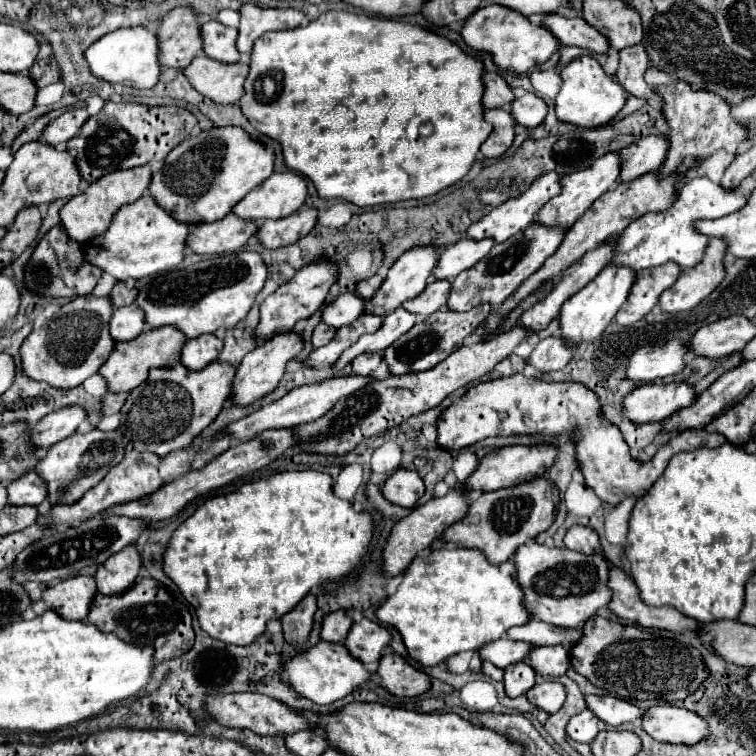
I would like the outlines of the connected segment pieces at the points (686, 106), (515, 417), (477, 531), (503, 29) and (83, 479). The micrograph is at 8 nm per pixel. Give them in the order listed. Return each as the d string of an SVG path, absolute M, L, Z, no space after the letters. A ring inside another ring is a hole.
M687 82L655 86L655 90L663 96L663 112L671 126L671 132L669 132L671 148L661 168L661 176L673 174L677 168L681 168L685 162L691 162L693 158L699 158L703 162L707 156L711 156L721 148L735 154L739 146L747 140L747 134L749 134L747 126L743 126L731 116L731 106L719 94L707 92L707 90L693 90Z
M513 374L507 378L495 378L479 382L469 388L457 404L451 404L441 412L437 422L437 446L443 450L461 450L489 436L521 436L521 434L569 434L575 444L575 460L583 472L585 484L609 504L619 504L625 496L643 496L647 488L663 474L669 460L679 452L691 452L701 446L717 448L727 440L719 434L705 430L685 430L673 436L665 446L659 448L657 456L645 464L631 460L629 446L621 438L617 426L601 418L601 402L597 394L579 382L557 382L547 384L539 378L525 374ZM721 438L721 442L719 442Z
M535 478L495 492L483 492L475 502L469 504L467 514L443 532L443 540L459 544L461 548L481 550L489 564L501 564L509 560L513 550L553 524L557 504L559 490L545 478Z
M487 4L473 12L469 20L465 20L461 36L467 46L491 52L497 66L505 70L515 70L519 74L555 68L561 56L561 42L545 26L535 26L527 16L499 4Z
M93 428L87 434L73 434L53 444L43 456L43 460L37 464L41 478L49 486L47 500L51 504L77 502L87 490L97 486L105 478L105 474L123 460L123 456L125 456L125 442L123 442L123 434L117 430L103 432L99 428Z

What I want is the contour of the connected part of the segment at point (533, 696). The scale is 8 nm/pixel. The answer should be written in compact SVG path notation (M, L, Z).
M543 682L543 684L535 684L525 694L525 698L539 710L545 710L547 714L555 714L565 702L565 688L559 682Z

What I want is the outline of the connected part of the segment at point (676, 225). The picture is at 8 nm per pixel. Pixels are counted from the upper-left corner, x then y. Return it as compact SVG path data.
M695 176L687 180L679 192L677 202L663 212L649 212L631 222L625 232L617 238L617 250L613 264L631 266L633 270L645 270L665 264L667 260L677 262L681 268L691 268L705 256L709 236L697 232L697 220L713 220L735 210L741 210L747 204L747 194L741 194L739 188L725 190L721 184L713 184L705 176Z

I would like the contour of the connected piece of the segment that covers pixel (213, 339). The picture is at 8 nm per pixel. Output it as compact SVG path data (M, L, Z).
M201 334L201 338L193 338L185 342L181 352L181 364L189 370L201 370L213 360L217 360L223 348L223 340L215 334Z

